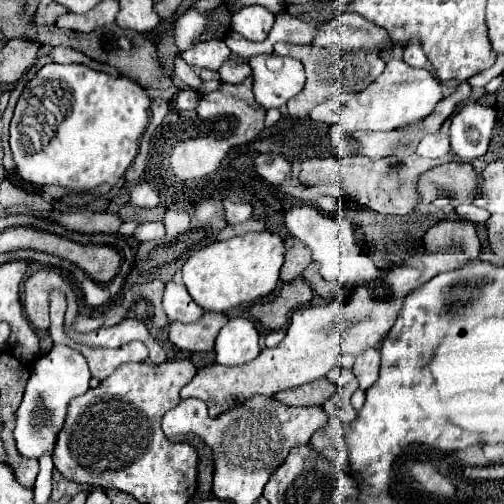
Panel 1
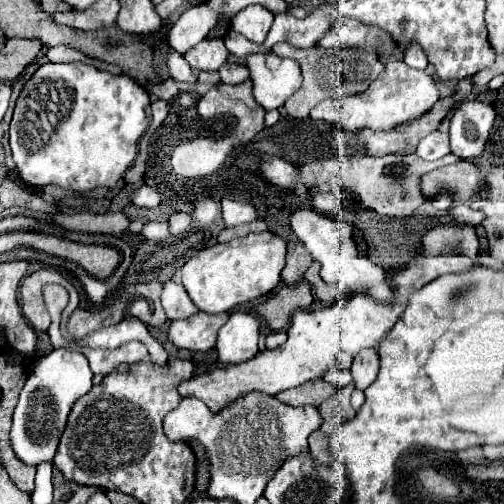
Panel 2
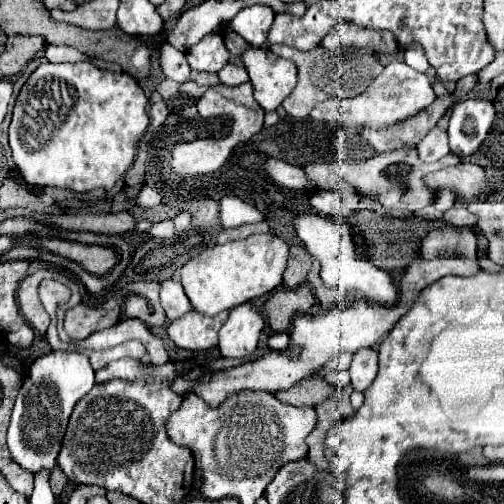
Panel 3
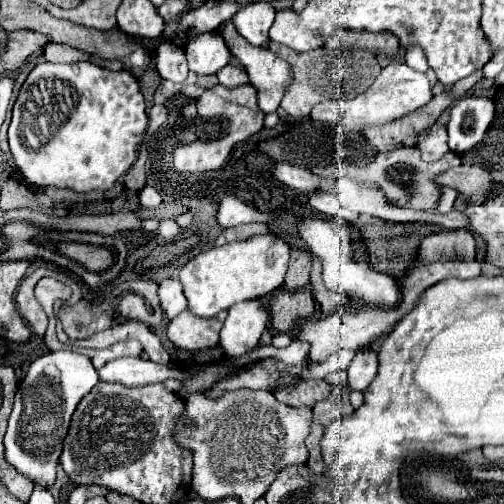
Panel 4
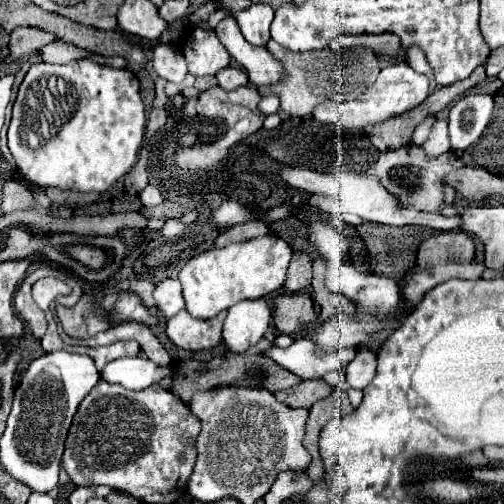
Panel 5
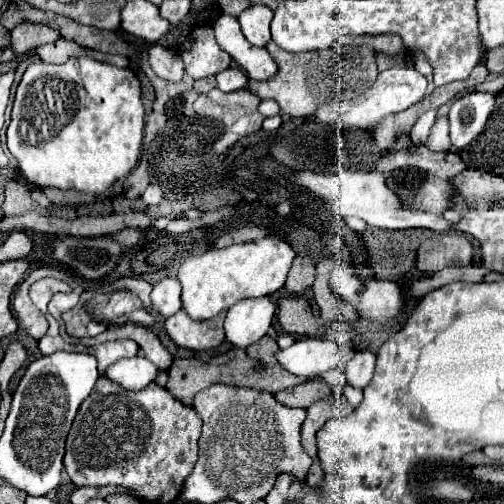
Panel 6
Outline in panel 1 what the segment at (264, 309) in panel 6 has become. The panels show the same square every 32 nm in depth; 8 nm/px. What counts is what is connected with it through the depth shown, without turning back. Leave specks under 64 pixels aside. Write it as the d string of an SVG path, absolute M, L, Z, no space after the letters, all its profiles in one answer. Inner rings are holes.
M248 316L230 318L216 338L216 362L224 366L240 366L258 356L256 322Z

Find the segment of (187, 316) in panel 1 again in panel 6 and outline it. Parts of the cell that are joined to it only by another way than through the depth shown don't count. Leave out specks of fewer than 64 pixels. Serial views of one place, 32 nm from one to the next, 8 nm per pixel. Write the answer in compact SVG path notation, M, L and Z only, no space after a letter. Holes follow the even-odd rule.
M176 278L160 280L158 284L154 284L150 300L152 300L152 308L158 314L162 314L164 318L176 314L182 308L182 302L180 302L180 282Z

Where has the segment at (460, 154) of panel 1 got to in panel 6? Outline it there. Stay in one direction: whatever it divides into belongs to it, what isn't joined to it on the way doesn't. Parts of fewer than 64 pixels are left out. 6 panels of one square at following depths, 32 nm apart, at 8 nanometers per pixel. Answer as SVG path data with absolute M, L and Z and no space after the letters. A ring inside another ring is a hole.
M470 92L450 106L450 138L456 150L468 146L484 130L492 114L496 96L490 92Z

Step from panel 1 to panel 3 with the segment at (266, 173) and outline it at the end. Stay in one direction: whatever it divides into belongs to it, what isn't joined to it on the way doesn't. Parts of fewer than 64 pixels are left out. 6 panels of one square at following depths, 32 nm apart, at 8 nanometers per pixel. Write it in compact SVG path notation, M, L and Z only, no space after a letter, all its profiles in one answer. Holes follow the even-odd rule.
M268 158L266 162L266 172L270 174L270 178L284 186L284 188L292 188L292 190L304 190L304 188L312 188L308 184L308 178L306 178L306 172L300 168L300 166L292 166L284 160L278 160L278 158Z

